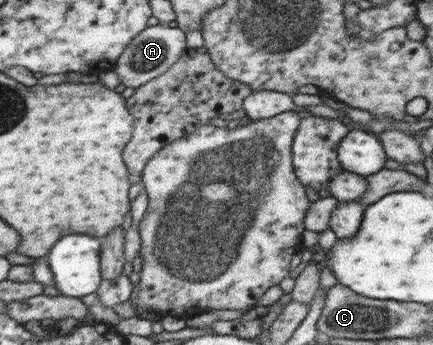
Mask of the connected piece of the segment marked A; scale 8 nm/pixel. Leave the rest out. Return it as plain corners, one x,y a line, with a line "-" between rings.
167,24
149,26
145,30
141,30
125,47
113,70
115,70
120,84
137,89
153,78
164,74
177,62
186,48
185,33
179,27
169,27

